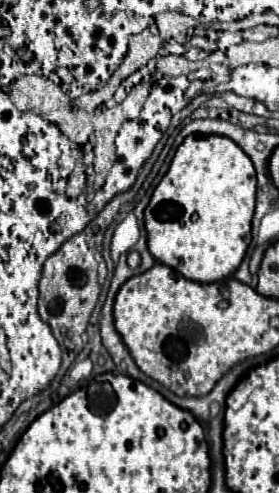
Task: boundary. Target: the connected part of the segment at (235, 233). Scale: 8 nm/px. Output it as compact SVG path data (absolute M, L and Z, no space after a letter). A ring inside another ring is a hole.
M190 135L178 147L168 173L156 187L146 207L144 217L148 231L148 249L156 261L176 269L190 281L214 283L224 277L230 277L236 273L252 241L250 223L254 215L254 203L256 203L256 171L248 155L228 137Z

